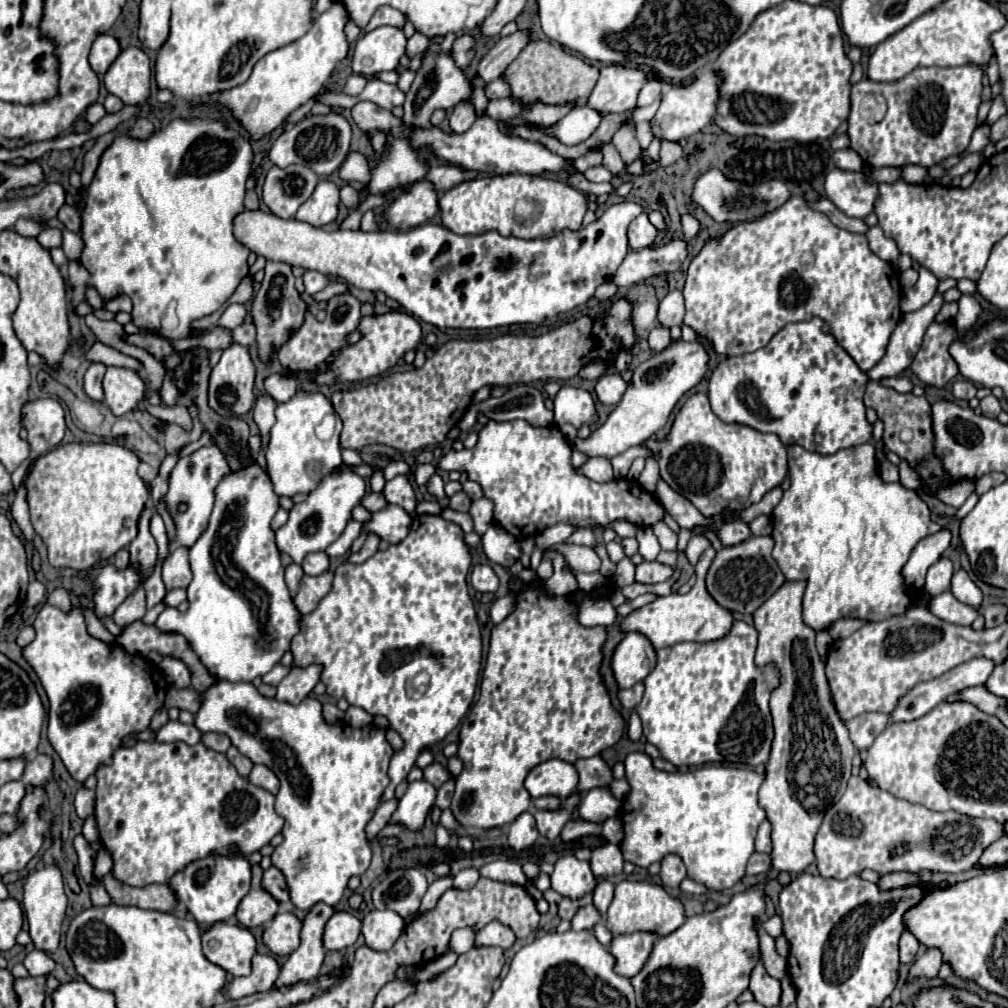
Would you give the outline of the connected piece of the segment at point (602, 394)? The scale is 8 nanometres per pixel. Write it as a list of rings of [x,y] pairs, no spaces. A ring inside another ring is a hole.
[[[607,373],[603,375],[597,385],[595,385],[595,393],[597,393],[597,399],[605,405],[617,405],[623,397],[627,389],[627,383],[621,379],[619,373]]]

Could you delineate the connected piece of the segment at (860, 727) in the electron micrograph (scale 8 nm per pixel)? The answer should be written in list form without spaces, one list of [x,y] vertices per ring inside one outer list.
[[[865,713],[843,723],[849,729],[849,737],[857,747],[857,751],[863,751],[863,749],[869,749],[875,737],[887,727],[889,717],[885,713]]]

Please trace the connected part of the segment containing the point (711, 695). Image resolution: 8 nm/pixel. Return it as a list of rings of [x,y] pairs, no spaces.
[[[733,621],[731,631],[715,641],[695,643],[683,641],[673,647],[657,651],[653,671],[643,679],[645,691],[637,705],[641,717],[643,735],[653,743],[661,757],[673,765],[703,765],[713,761],[729,761],[733,765],[767,765],[773,743],[773,717],[769,711],[771,691],[779,687],[779,669],[769,663],[765,667],[755,665],[757,629],[745,621]]]

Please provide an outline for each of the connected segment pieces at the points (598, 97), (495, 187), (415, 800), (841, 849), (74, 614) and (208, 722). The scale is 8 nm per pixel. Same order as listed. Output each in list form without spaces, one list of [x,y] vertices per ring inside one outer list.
[[[603,67],[601,77],[589,97],[589,107],[601,113],[623,113],[637,107],[637,95],[645,83],[641,69]]]
[[[495,175],[495,177],[477,177],[477,179],[469,179],[469,181],[463,181],[459,185],[455,185],[453,189],[445,191],[443,197],[439,197],[439,215],[441,215],[441,221],[447,229],[451,229],[453,233],[459,233],[459,235],[479,235],[479,233],[485,233],[485,231],[497,231],[499,235],[503,237],[519,237],[519,239],[539,239],[539,237],[549,237],[549,235],[557,235],[557,231],[561,229],[571,229],[571,231],[577,231],[577,227],[581,227],[583,223],[583,215],[587,211],[587,199],[585,195],[581,195],[581,191],[577,191],[575,187],[569,187],[567,183],[561,183],[557,179],[551,179],[544,176],[533,176],[533,179],[529,179],[529,175]]]
[[[425,779],[413,781],[407,793],[401,797],[397,811],[391,817],[391,823],[403,823],[411,831],[421,829],[429,809],[435,803],[435,795],[437,795],[437,789]]]
[[[851,777],[843,797],[825,813],[823,825],[815,837],[815,863],[821,877],[847,879],[859,875],[863,869],[877,871],[881,875],[893,871],[943,871],[961,873],[977,865],[985,847],[1005,835],[1005,825],[995,819],[973,819],[955,811],[931,811],[923,805],[915,805],[893,797],[891,793],[871,785],[861,777]]]
[[[45,605],[39,611],[33,627],[37,631],[37,637],[31,645],[23,649],[23,655],[39,675],[43,689],[49,697],[47,737],[53,749],[59,753],[71,777],[83,783],[89,775],[93,775],[93,771],[97,771],[101,763],[109,763],[109,755],[113,755],[123,737],[131,735],[131,731],[147,729],[155,711],[163,707],[165,681],[147,665],[143,657],[129,655],[123,647],[107,645],[99,639],[93,639],[87,633],[83,615],[77,607],[73,607],[71,613],[63,613],[57,607]]]
[[[217,681],[217,687],[213,687],[213,691],[209,691],[209,695],[203,695],[203,705],[197,713],[197,729],[205,735],[205,733],[211,733],[211,731],[217,731],[217,733],[225,733],[229,735],[231,743],[245,755],[249,757],[253,763],[261,763],[265,767],[269,767],[277,779],[279,779],[279,793],[275,795],[275,811],[285,819],[285,825],[281,829],[283,833],[283,843],[279,847],[275,847],[273,855],[271,855],[271,861],[273,865],[283,873],[285,881],[287,881],[287,889],[289,889],[289,897],[291,897],[291,903],[297,907],[297,909],[303,909],[303,911],[309,911],[315,903],[323,901],[327,905],[337,905],[339,899],[343,897],[345,889],[347,889],[347,881],[349,877],[353,875],[363,875],[371,863],[371,841],[367,839],[367,833],[365,833],[365,827],[367,823],[373,819],[379,803],[381,803],[381,795],[385,791],[385,787],[389,785],[389,777],[387,777],[387,765],[389,765],[389,759],[393,755],[393,749],[391,745],[387,743],[385,739],[385,731],[375,727],[375,725],[367,725],[367,727],[351,727],[347,723],[341,723],[341,725],[329,725],[325,723],[323,719],[323,713],[321,713],[323,705],[313,699],[313,697],[307,697],[303,699],[299,705],[289,705],[289,703],[279,703],[277,699],[267,699],[263,695],[259,695],[259,691],[253,687],[253,683],[221,683]]]

